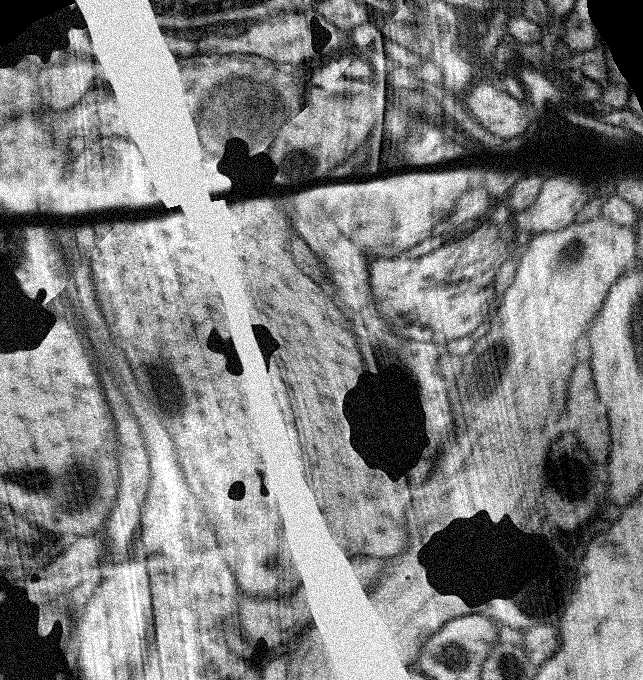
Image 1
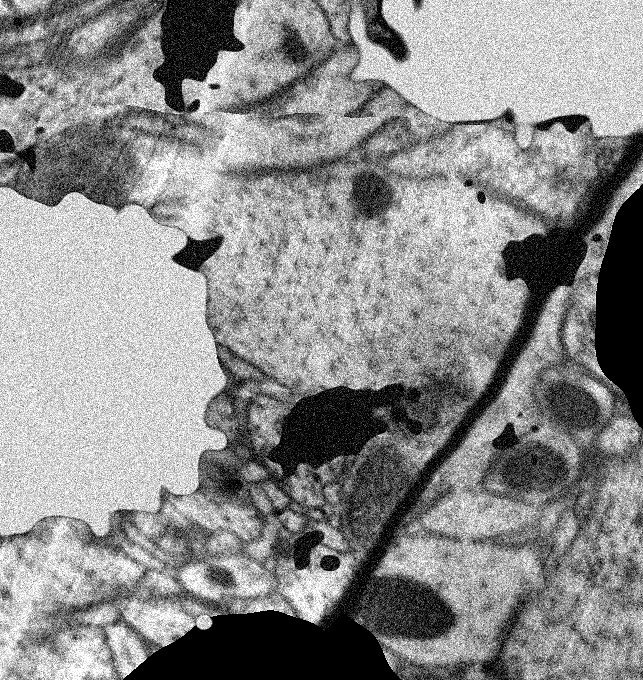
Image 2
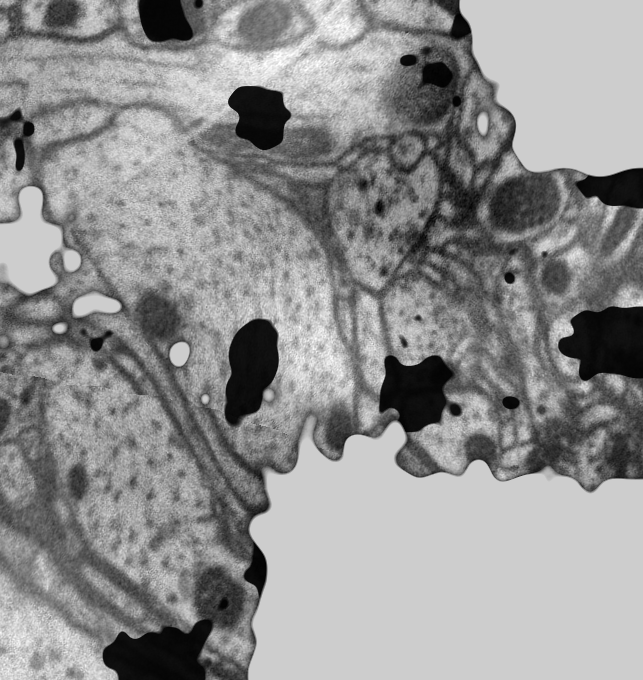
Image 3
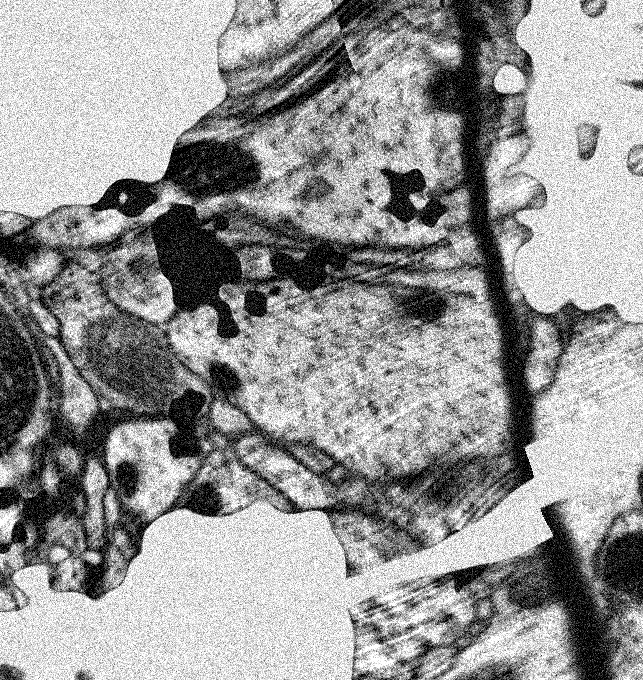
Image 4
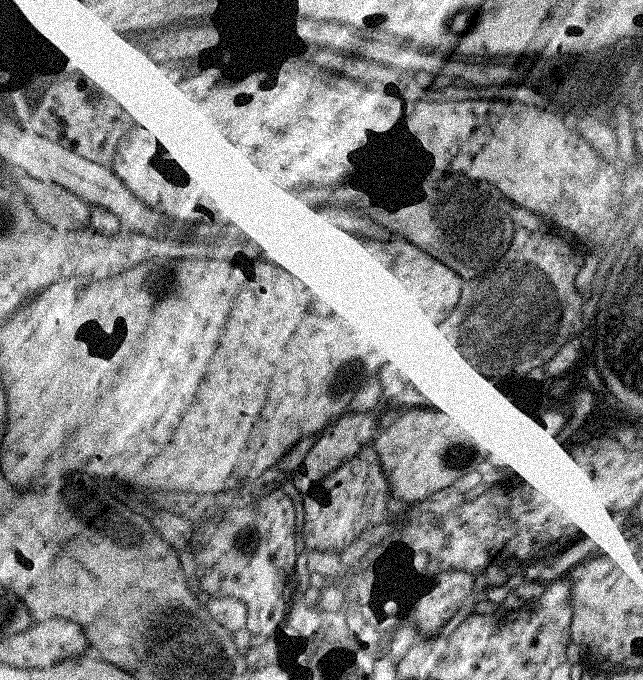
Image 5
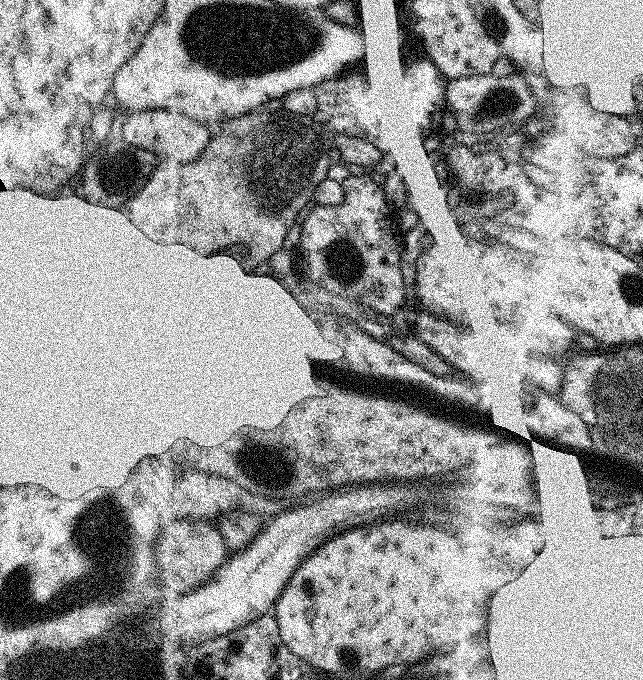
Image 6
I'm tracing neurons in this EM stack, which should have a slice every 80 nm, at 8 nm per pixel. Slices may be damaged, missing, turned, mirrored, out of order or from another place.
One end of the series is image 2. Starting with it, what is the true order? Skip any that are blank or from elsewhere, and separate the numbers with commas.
2, 6, 5, 3, 4, 1

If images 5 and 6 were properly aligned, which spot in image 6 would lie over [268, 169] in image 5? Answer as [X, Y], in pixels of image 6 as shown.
[385, 546]

